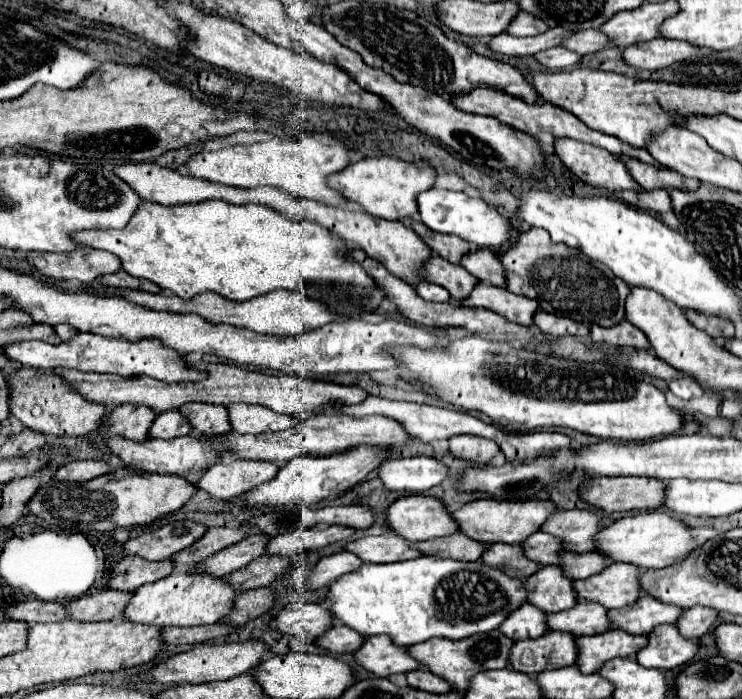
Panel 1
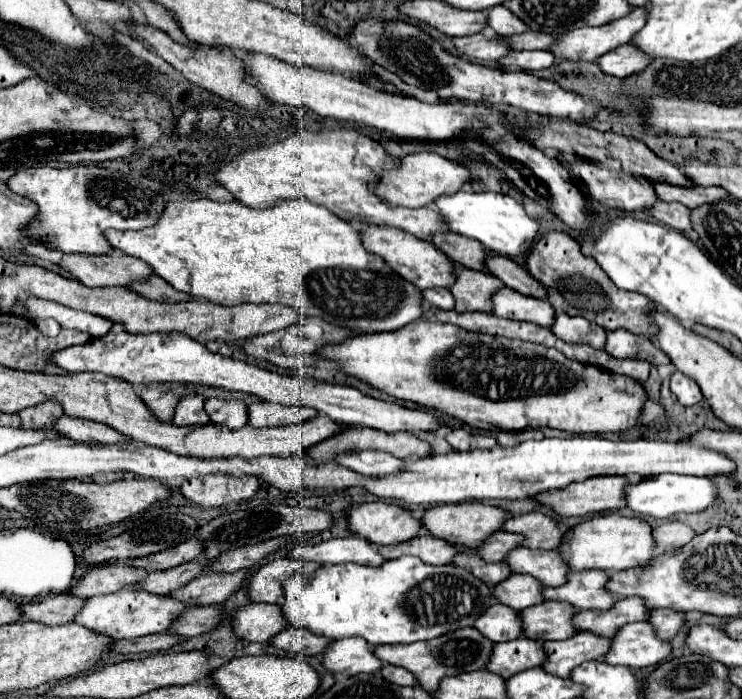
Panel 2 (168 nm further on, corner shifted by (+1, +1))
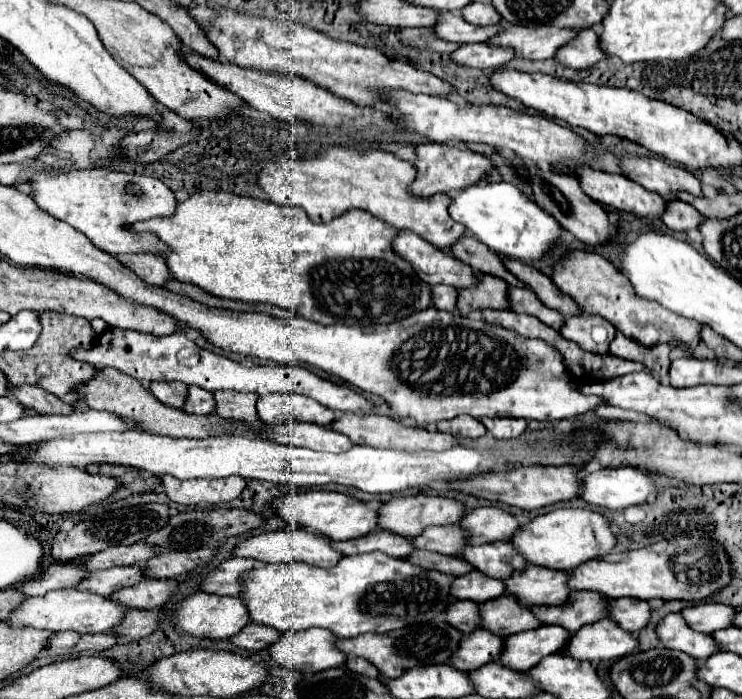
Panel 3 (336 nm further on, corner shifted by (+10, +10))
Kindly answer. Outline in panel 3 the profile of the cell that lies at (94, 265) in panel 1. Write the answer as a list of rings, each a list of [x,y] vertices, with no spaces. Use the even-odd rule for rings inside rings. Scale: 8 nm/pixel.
[[[124,254],[118,256],[118,260],[132,272],[138,274],[140,280],[152,284],[152,286],[160,286],[160,282],[166,282],[170,276],[164,258],[156,256],[156,254]]]

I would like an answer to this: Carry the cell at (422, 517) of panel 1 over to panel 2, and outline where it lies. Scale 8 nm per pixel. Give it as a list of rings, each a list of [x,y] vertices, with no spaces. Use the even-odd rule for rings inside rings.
[[[353,503],[347,513],[347,529],[373,545],[393,545],[419,535],[421,521],[391,503]]]

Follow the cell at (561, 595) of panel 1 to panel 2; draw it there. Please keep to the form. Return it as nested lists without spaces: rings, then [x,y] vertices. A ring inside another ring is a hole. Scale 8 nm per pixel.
[[[517,573],[497,583],[493,587],[493,597],[503,605],[513,607],[515,611],[523,611],[525,607],[531,607],[543,601],[541,583],[529,575],[517,575]]]

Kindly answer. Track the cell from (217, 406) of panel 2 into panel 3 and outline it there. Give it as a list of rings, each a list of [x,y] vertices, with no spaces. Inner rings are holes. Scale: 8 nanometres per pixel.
[[[216,390],[216,414],[220,418],[228,420],[242,420],[242,422],[254,422],[258,420],[256,414],[256,394],[242,394],[234,390]]]

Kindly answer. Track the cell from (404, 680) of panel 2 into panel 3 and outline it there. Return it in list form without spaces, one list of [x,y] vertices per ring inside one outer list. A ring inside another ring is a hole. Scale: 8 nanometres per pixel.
[[[350,656],[348,660],[346,660],[346,666],[350,668],[350,670],[354,670],[354,672],[358,672],[358,674],[364,674],[364,676],[370,676],[370,678],[380,678],[382,674],[380,674],[380,670],[374,666],[374,664],[370,664],[368,660],[364,660],[364,658],[358,658],[358,656]]]

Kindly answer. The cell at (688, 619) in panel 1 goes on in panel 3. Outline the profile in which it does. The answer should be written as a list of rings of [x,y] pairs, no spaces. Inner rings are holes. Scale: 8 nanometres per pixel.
[[[618,598],[610,600],[610,618],[620,622],[624,630],[636,634],[640,632],[652,616],[652,608],[648,602],[638,600],[638,598]]]

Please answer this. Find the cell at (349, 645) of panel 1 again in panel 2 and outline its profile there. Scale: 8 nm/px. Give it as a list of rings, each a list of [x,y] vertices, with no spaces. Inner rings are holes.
[[[285,627],[281,633],[277,633],[269,645],[275,649],[283,649],[283,651],[293,651],[293,653],[301,653],[301,655],[317,655],[323,653],[327,649],[331,641],[327,637],[303,631],[303,629],[293,629],[293,627]]]

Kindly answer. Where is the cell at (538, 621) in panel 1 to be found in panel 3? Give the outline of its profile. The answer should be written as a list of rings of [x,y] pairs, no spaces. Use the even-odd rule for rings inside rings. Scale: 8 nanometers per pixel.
[[[458,600],[454,606],[448,606],[446,614],[448,624],[456,626],[458,630],[470,634],[478,628],[482,628],[482,616],[480,616],[480,604],[472,600]]]

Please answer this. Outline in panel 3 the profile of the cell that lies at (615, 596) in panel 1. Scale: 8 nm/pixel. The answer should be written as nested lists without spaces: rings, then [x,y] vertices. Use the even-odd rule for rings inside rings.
[[[528,564],[528,570],[524,570],[524,574],[514,574],[512,578],[504,580],[506,590],[510,594],[516,594],[516,598],[524,598],[524,602],[530,602],[530,606],[566,604],[572,594],[568,582],[570,572],[534,564]]]

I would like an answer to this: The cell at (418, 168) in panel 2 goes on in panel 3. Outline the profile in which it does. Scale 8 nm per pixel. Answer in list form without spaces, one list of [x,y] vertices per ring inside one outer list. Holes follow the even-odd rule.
[[[420,144],[414,148],[416,158],[414,158],[414,166],[418,170],[416,180],[408,186],[408,192],[412,196],[420,196],[420,198],[428,198],[434,196],[438,192],[450,194],[456,192],[464,186],[472,186],[476,184],[488,170],[490,170],[490,160],[482,154],[470,152],[470,150],[460,150],[460,148],[448,148],[444,144]]]

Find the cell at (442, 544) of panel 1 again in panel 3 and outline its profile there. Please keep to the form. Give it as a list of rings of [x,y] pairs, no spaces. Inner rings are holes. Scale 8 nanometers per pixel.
[[[374,530],[374,534],[366,534],[364,538],[334,542],[334,546],[346,556],[380,550],[384,554],[392,554],[394,558],[408,558],[414,552],[414,544],[410,538],[394,534],[390,530]]]

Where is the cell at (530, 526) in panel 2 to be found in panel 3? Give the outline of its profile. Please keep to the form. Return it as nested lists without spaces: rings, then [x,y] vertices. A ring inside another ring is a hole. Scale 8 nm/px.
[[[476,508],[470,510],[460,524],[472,532],[472,544],[488,544],[496,540],[512,540],[522,528],[518,518],[502,508]]]

